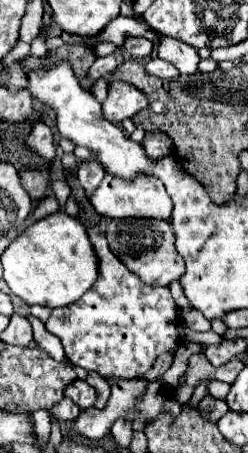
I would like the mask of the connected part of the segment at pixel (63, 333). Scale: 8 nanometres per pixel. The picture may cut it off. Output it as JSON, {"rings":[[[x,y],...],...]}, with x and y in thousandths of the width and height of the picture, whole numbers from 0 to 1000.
{"rings":[[[363,501],[355,519],[371,528],[379,554],[403,572],[403,603],[387,625],[290,673],[274,678],[234,678],[210,682],[202,704],[185,709],[185,726],[226,740],[266,775],[266,788],[298,801],[323,806],[355,819],[387,819],[411,832],[500,832],[500,837],[556,837],[573,832],[629,797],[637,784],[653,779],[694,779],[726,762],[718,744],[718,722],[726,722],[726,700],[702,660],[685,656],[677,634],[629,634],[629,629],[589,629],[468,563],[444,554],[427,523],[403,514],[403,501]]]}

